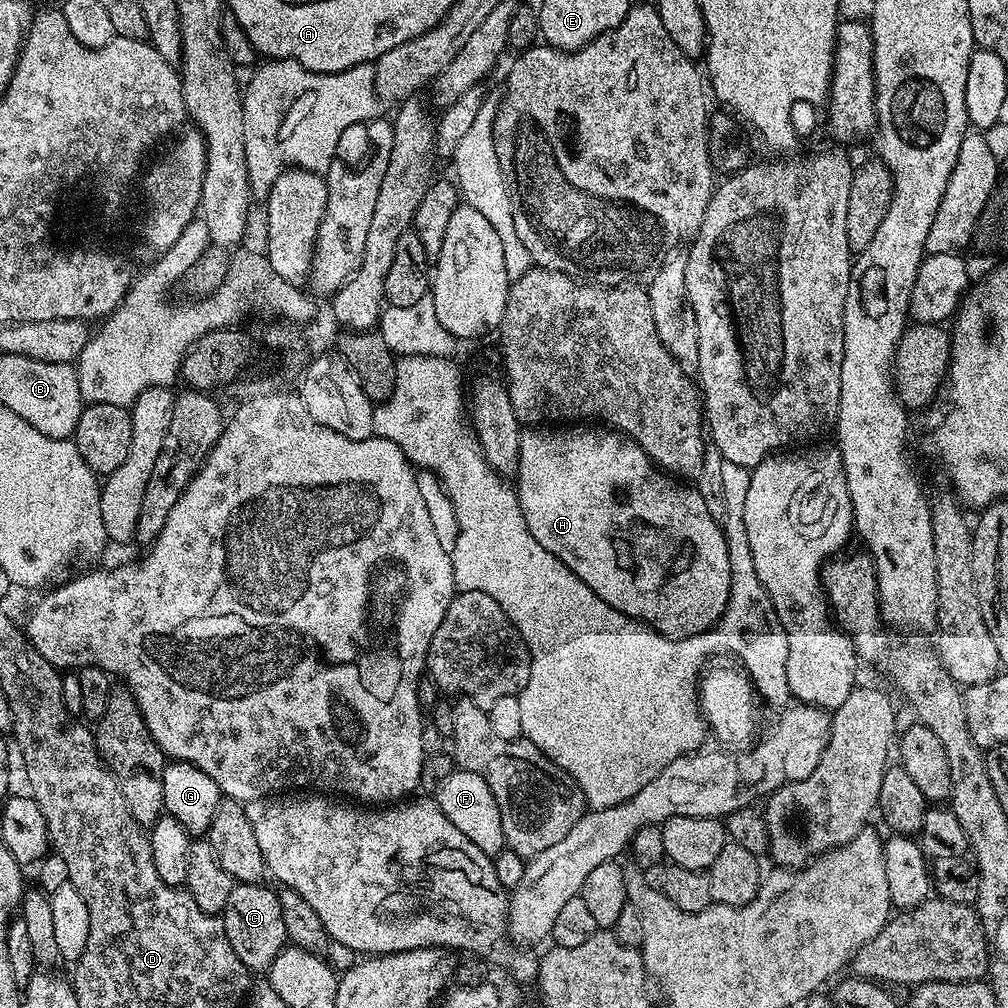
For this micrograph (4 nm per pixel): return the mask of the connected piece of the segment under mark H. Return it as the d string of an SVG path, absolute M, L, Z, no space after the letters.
M528 426L520 433L514 487L516 501L519 502L522 514L526 518L526 526L530 526L530 534L534 534L534 538L538 538L538 542L546 546L550 554L560 557L561 562L571 572L578 574L578 578L582 578L582 582L586 582L586 586L590 586L594 594L598 594L598 598L602 598L607 604L614 606L614 610L626 614L631 620L639 620L656 632L669 636L671 640L681 640L690 638L694 634L702 634L720 621L728 608L730 598L730 578L732 577L730 559L721 521L713 518L706 502L702 502L702 496L696 492L695 487L688 485L687 488L684 485L687 483L658 470L657 465L653 464L652 459L637 446L636 441L628 439L619 430L609 430L604 426L548 427L552 426Z

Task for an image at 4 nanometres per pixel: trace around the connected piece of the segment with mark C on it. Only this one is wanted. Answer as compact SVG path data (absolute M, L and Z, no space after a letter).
M233 883L230 902L226 902L222 913L226 938L230 938L234 954L238 954L238 958L242 958L242 962L250 970L267 970L280 949L289 943L288 931L282 922L279 895L264 887L263 883Z

